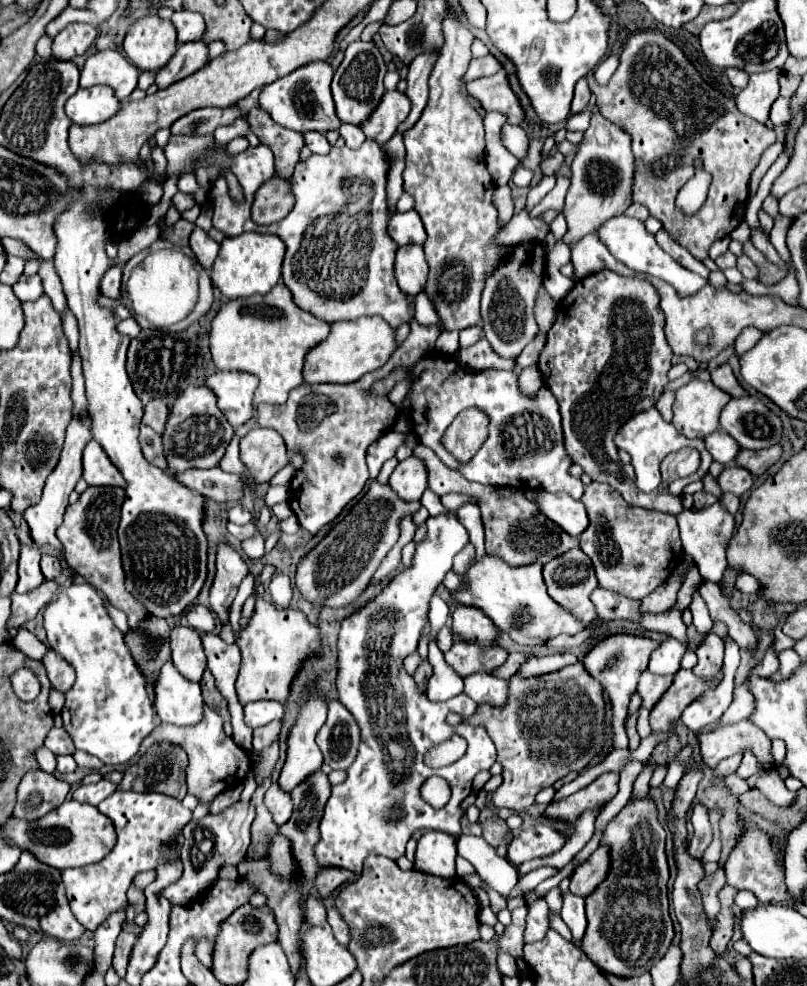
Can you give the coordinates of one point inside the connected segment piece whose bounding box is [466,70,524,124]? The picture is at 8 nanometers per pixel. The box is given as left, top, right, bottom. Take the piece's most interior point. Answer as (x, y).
(493, 92)

